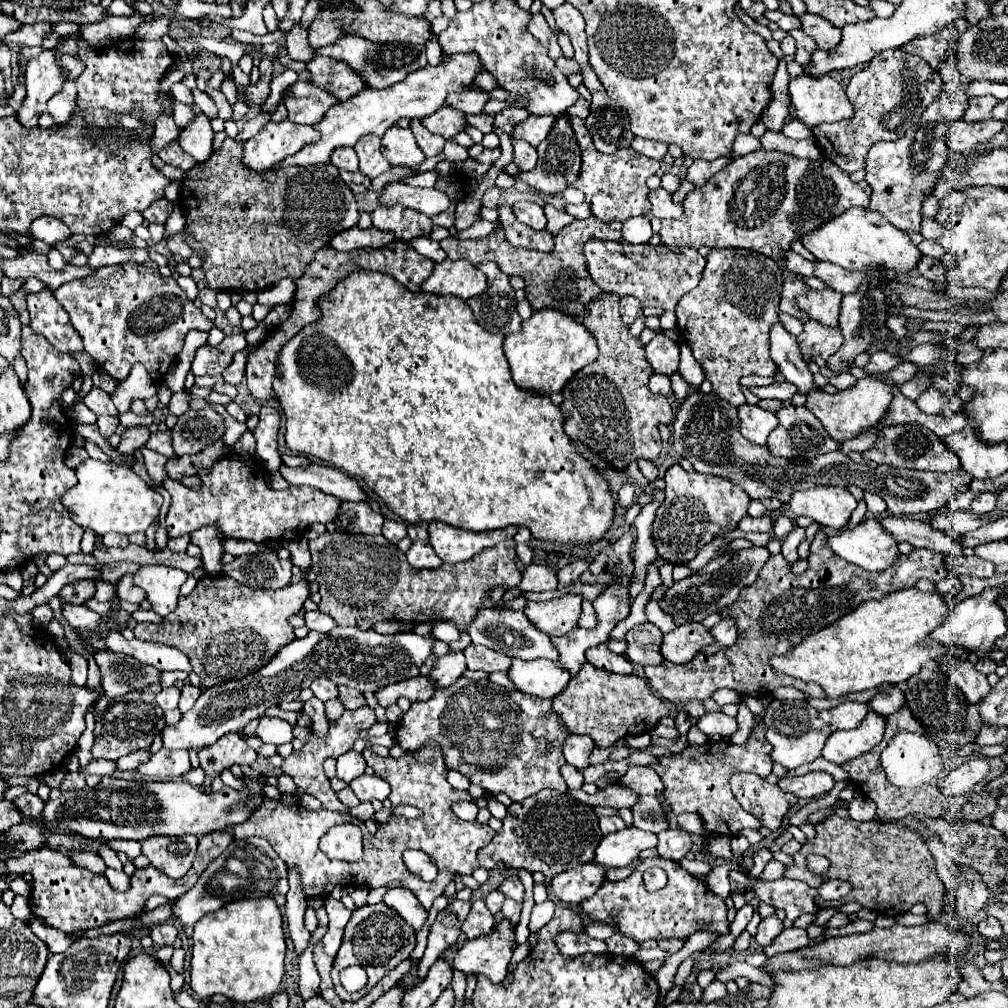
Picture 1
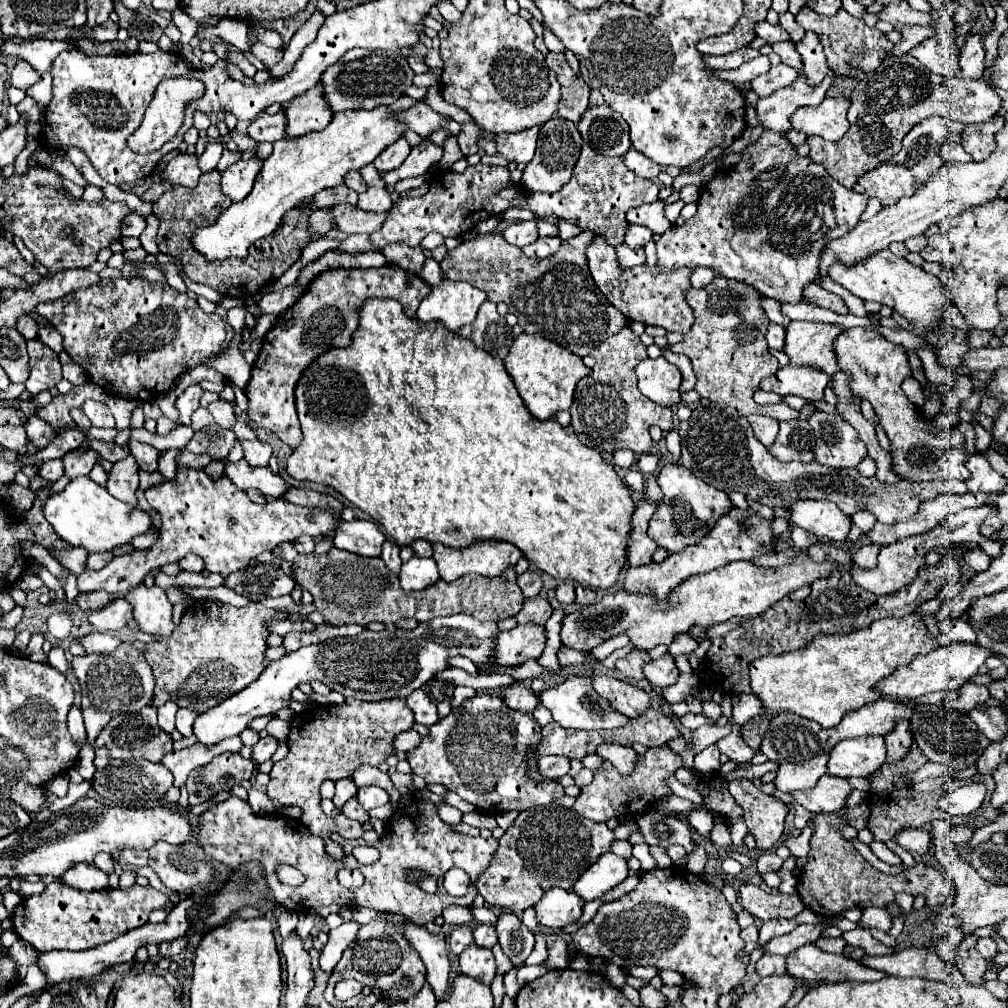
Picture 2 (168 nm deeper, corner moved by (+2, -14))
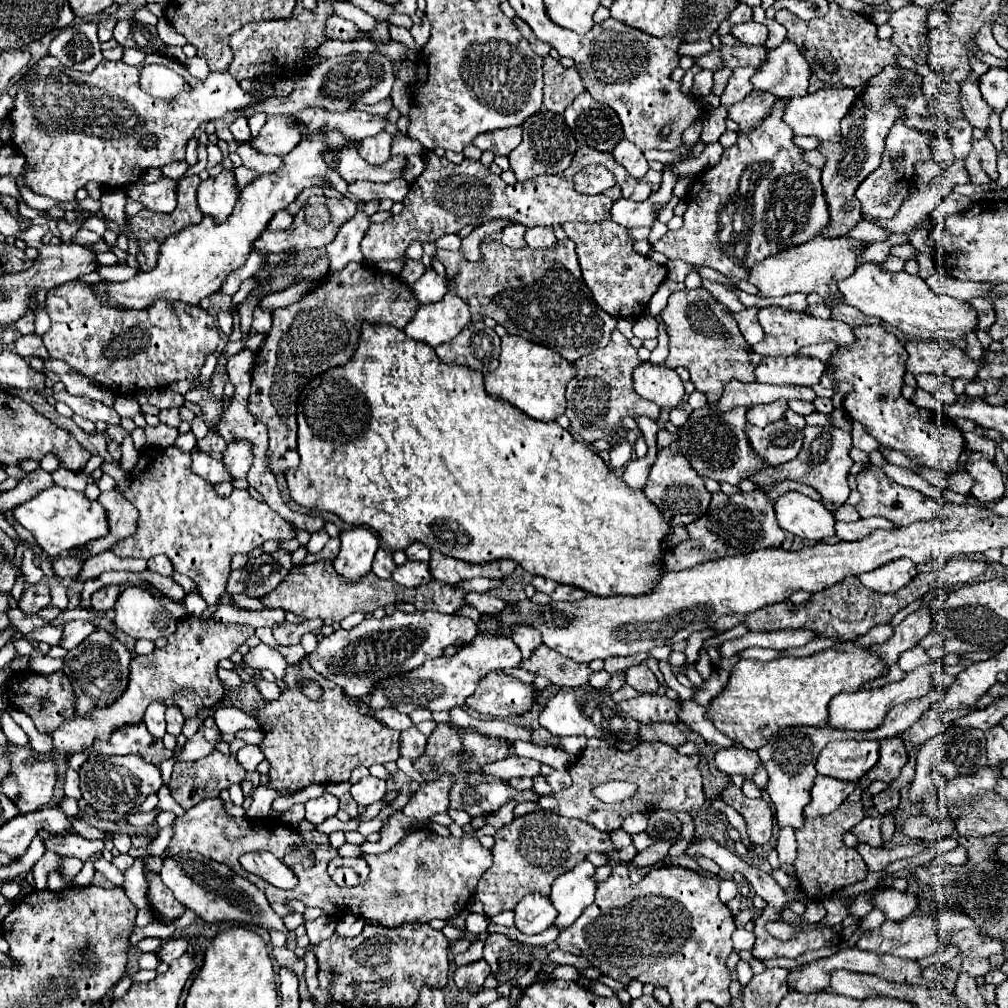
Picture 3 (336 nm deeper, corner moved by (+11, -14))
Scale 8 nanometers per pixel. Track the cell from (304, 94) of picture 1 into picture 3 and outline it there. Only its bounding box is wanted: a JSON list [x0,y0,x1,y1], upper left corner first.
[229,117,251,141]

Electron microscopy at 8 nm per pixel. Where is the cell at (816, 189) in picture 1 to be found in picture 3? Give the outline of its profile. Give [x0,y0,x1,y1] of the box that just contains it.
[653,99,829,281]

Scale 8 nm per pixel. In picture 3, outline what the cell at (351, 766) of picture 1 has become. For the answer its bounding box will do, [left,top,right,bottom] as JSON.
[305,793,339,825]

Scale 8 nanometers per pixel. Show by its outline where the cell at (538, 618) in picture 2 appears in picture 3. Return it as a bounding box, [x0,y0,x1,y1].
[511,623,541,659]

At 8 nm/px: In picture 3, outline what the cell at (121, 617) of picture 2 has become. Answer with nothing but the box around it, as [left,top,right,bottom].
[61,621,95,649]

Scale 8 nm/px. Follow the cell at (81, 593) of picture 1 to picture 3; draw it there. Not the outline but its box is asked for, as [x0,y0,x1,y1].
[91,585,121,613]

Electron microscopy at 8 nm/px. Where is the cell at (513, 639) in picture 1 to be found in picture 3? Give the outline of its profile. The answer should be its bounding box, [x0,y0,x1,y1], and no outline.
[307,611,477,699]

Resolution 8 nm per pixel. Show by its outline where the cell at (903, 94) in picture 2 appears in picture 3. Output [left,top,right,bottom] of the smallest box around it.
[819,65,923,237]

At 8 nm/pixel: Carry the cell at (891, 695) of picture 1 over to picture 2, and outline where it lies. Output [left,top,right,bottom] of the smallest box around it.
[886,721,914,763]

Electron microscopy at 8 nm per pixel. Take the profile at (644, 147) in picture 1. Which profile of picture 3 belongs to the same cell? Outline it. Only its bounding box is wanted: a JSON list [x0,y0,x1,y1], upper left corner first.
[613,141,649,179]

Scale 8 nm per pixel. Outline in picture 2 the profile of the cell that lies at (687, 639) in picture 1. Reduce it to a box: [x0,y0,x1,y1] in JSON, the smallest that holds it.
[642,653,680,687]

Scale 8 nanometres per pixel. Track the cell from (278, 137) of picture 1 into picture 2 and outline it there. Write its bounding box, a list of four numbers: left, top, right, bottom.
[222,157,262,203]

